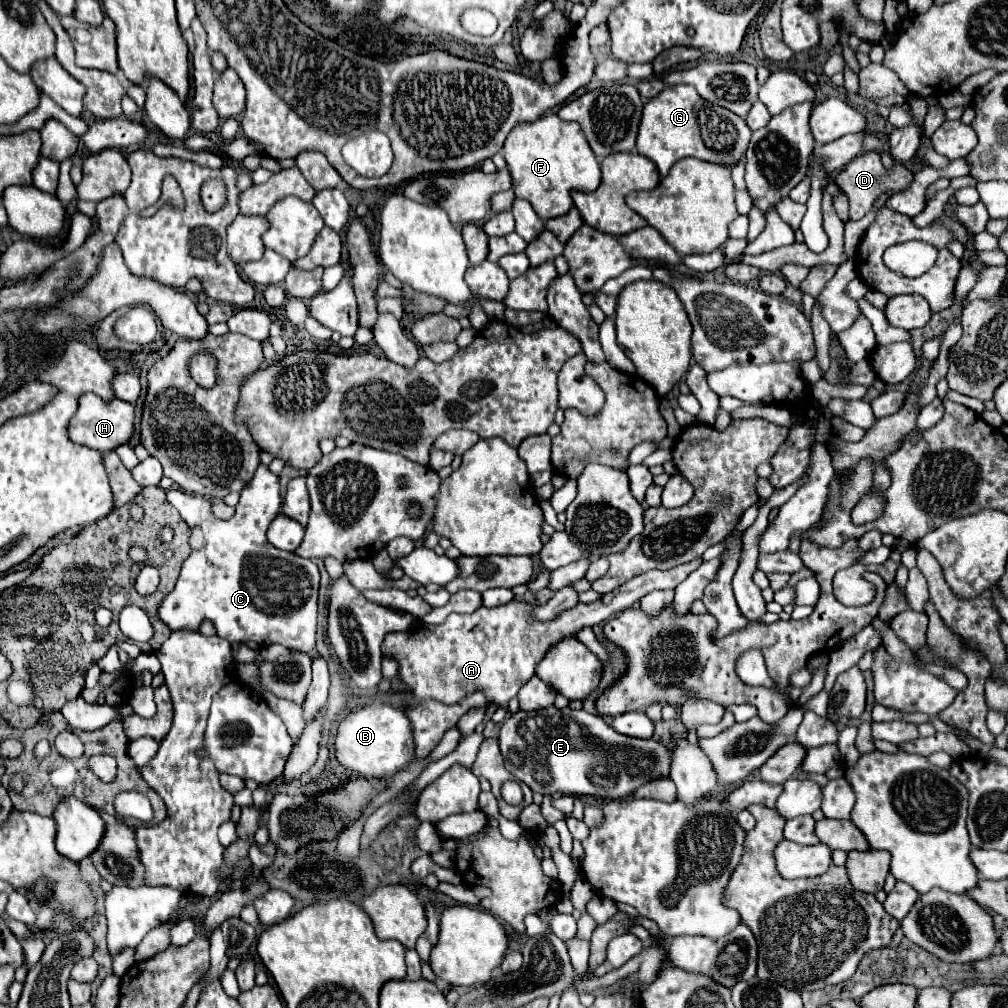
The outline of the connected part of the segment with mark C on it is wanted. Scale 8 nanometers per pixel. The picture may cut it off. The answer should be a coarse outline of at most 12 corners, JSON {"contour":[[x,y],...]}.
{"contour":[[260,464],[236,514],[166,492],[206,544],[162,600],[170,630],[316,648],[320,572],[274,548],[280,478]]}

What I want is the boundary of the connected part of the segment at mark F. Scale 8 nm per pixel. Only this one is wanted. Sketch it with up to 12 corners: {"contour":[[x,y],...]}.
{"contour":[[556,114],[516,124],[502,154],[544,222],[592,192],[600,166]]}

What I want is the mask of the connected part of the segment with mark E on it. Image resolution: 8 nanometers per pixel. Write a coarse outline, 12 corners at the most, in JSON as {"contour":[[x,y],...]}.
{"contour":[[548,706],[502,724],[506,770],[544,796],[624,800],[672,748]]}

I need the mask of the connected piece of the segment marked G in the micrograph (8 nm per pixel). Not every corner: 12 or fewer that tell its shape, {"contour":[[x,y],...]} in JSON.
{"contour":[[692,86],[644,104],[636,150],[736,164],[752,132]]}

